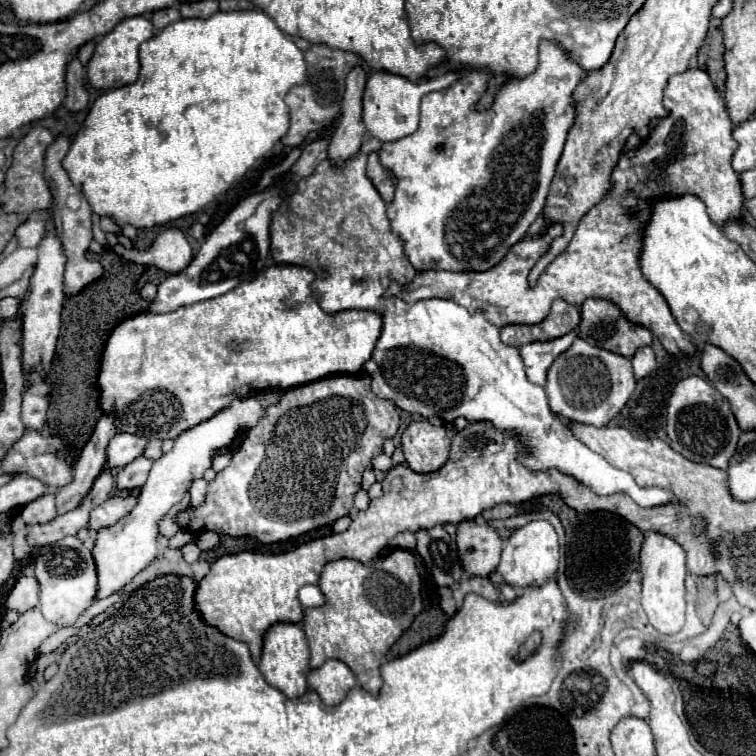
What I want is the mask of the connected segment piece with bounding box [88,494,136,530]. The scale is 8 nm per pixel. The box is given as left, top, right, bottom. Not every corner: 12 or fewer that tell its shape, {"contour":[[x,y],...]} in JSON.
{"contour":[[134,494],[112,496],[92,510],[94,530],[116,524],[136,506]]}

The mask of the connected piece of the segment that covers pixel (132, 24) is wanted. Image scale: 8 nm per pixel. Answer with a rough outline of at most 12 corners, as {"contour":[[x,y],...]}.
{"contour":[[148,16],[124,18],[96,44],[88,82],[110,90],[136,82]]}

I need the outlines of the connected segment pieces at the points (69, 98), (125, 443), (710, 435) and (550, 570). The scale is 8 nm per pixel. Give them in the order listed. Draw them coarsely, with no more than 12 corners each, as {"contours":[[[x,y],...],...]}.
{"contours":[[[68,64],[66,110],[76,114],[88,104],[84,68]],[[116,434],[108,468],[124,468],[144,452],[146,438]],[[700,376],[666,402],[670,446],[722,470],[740,436],[730,402]],[[534,520],[504,544],[496,572],[538,588],[558,570],[558,536]]]}

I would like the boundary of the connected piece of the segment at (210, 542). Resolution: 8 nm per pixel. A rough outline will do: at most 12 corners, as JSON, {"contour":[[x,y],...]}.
{"contour":[[216,532],[198,534],[196,544],[209,551],[220,544]]}

